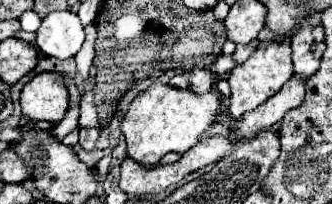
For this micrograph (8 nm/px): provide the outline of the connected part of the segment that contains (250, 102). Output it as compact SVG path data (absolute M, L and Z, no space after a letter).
M285 36L281 42L263 42L249 58L247 62L235 66L229 76L231 84L231 98L229 98L229 114L233 118L241 118L241 114L255 110L259 104L263 104L267 98L277 94L283 84L293 76L293 62L291 62L291 44L289 36Z

